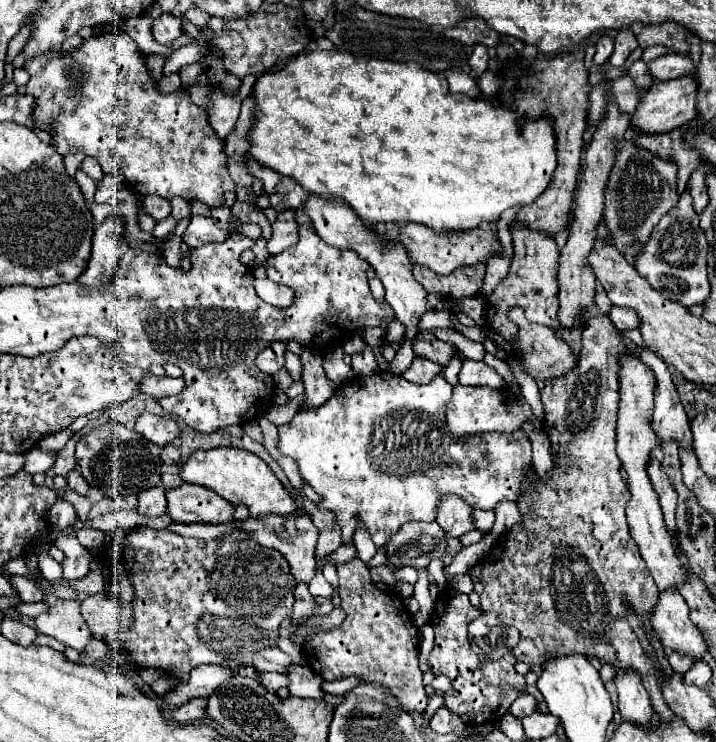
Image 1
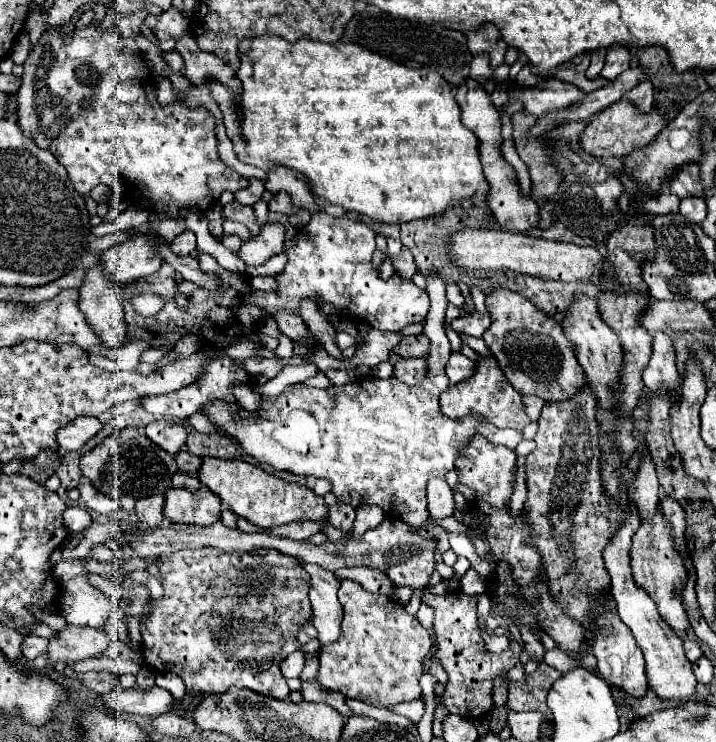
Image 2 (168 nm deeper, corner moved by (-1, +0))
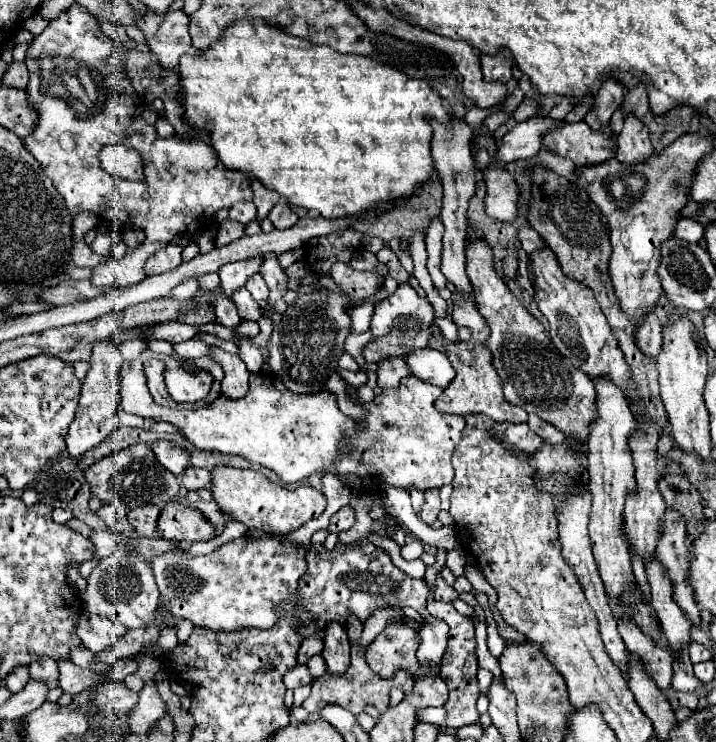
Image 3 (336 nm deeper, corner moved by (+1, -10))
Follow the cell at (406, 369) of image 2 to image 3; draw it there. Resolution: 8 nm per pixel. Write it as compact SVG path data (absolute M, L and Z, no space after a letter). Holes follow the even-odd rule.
M386 358L382 362L378 362L378 368L376 368L376 384L380 388L394 388L398 386L398 382L408 376L408 366L402 358Z

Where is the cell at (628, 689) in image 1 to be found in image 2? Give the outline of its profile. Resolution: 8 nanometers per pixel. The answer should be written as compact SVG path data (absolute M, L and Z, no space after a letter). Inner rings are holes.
M614 600L604 602L596 608L596 624L598 630L594 632L594 656L598 660L598 674L612 686L618 686L630 698L642 698L648 690L646 672L644 672L644 656L630 632L630 628L618 618Z

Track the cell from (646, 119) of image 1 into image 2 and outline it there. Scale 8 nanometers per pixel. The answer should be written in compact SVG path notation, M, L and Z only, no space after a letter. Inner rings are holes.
M622 98L588 122L586 130L580 134L580 146L588 154L594 154L600 158L628 156L636 148L644 148L646 144L652 144L652 140L656 140L656 136L666 128L666 124L668 122L664 120L664 116L656 112L656 106L652 108L652 112L640 112L640 108L636 108L634 104L628 104L628 100Z

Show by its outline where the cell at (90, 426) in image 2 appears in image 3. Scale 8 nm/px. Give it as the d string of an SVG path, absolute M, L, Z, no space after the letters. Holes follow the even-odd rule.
M96 342L90 358L90 370L82 384L80 394L80 408L76 410L76 418L70 424L68 436L66 436L66 450L70 456L82 456L86 450L98 446L116 426L116 410L120 406L120 368L122 368L122 354L118 348L110 342Z

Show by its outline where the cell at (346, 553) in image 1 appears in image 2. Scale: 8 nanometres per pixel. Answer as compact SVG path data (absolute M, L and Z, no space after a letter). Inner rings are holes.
M204 458L200 472L196 474L202 486L210 488L214 494L220 496L222 504L236 512L240 518L246 518L252 524L272 528L290 522L304 522L312 520L322 524L328 518L328 506L324 504L322 496L316 496L308 486L284 482L260 466L240 462L240 460L220 460L220 458Z

